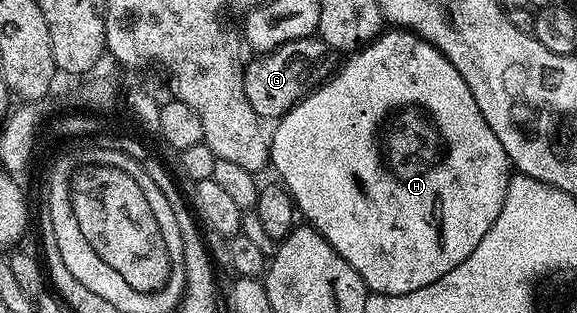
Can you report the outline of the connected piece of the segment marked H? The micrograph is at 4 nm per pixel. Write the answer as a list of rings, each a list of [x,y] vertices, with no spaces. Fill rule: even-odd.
[[[386,30],[382,35],[371,40],[369,44],[349,53],[342,65],[337,65],[336,71],[329,78],[322,81],[317,88],[306,93],[297,104],[279,116],[269,133],[270,141],[270,164],[278,171],[277,179],[290,191],[294,198],[294,207],[299,213],[307,216],[309,223],[324,239],[334,247],[360,274],[360,278],[366,283],[371,293],[379,292],[385,296],[396,294],[408,294],[412,290],[420,290],[424,286],[432,286],[448,270],[460,266],[472,250],[488,234],[492,222],[500,214],[504,206],[504,198],[508,190],[508,182],[512,175],[512,165],[506,156],[504,146],[500,146],[500,138],[492,134],[492,126],[480,114],[480,106],[476,106],[476,98],[472,98],[472,90],[468,90],[468,82],[424,38],[420,38],[415,32],[405,30]]]

